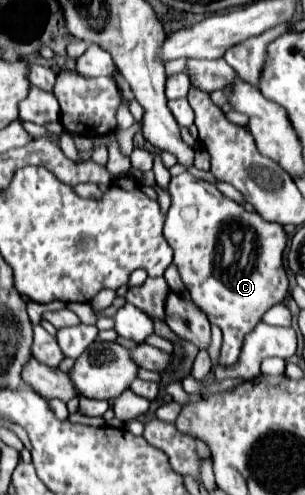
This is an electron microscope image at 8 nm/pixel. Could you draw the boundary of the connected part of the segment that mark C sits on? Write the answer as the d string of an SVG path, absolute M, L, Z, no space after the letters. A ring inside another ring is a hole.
M182 172L170 180L172 206L164 224L164 236L174 250L174 262L186 284L190 298L208 314L212 324L218 324L224 342L220 350L220 364L232 364L240 356L244 336L262 320L262 314L274 304L282 302L288 292L286 268L282 264L282 252L286 246L286 232L280 224L264 222L256 212L248 212L242 204L226 198L218 188L206 180L196 180L192 174Z

